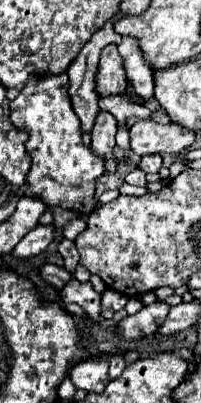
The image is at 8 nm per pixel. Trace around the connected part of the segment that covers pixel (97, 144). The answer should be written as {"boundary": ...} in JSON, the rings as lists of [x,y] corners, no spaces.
{"boundary":[[[102,110],[96,118],[96,124],[94,124],[92,132],[90,132],[90,136],[92,136],[90,150],[104,160],[104,174],[116,172],[116,166],[118,166],[118,162],[112,154],[114,134],[116,134],[116,120],[114,120],[112,114]]]}

